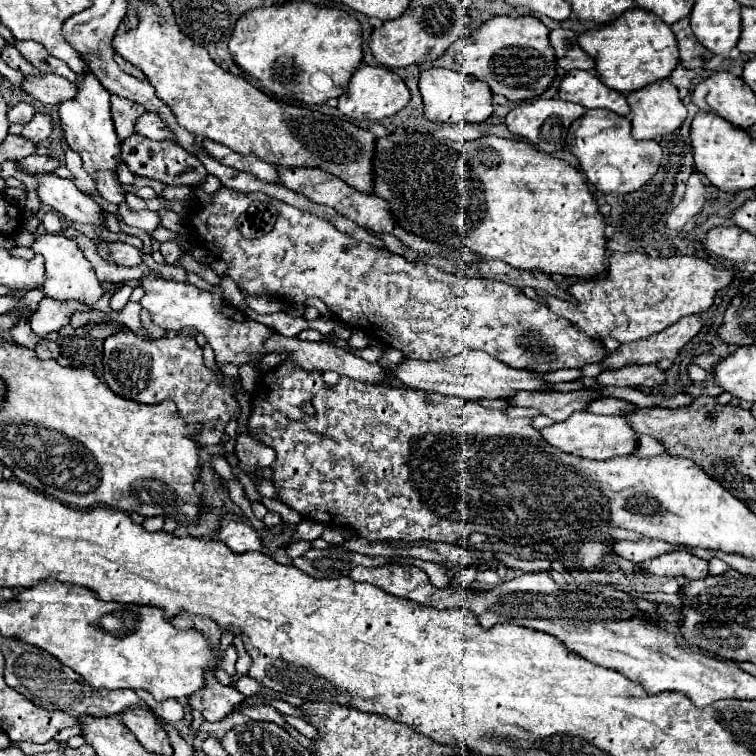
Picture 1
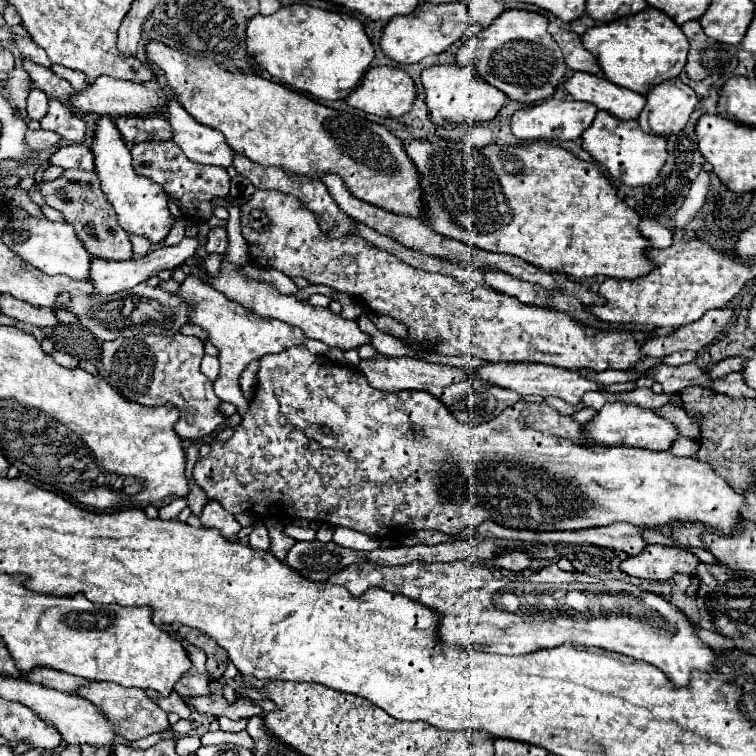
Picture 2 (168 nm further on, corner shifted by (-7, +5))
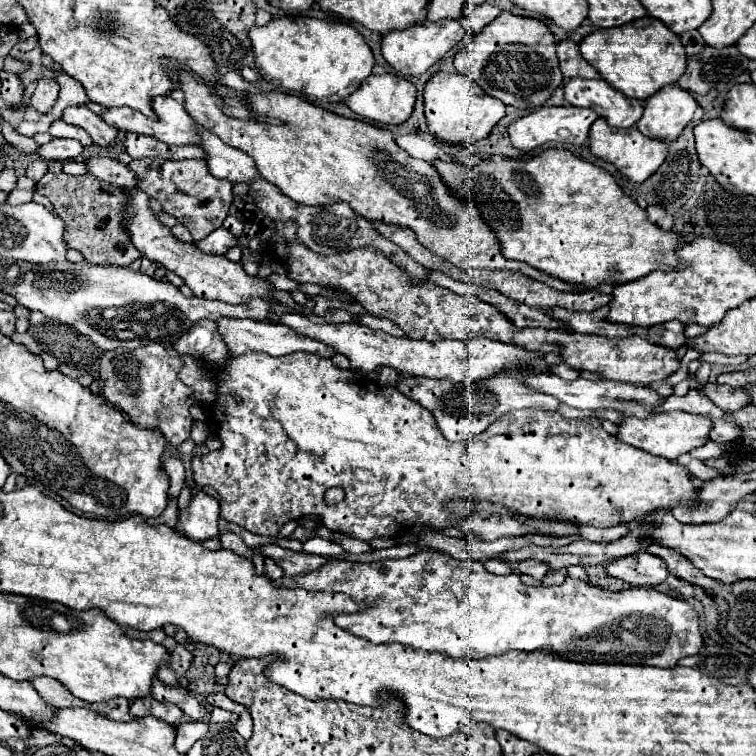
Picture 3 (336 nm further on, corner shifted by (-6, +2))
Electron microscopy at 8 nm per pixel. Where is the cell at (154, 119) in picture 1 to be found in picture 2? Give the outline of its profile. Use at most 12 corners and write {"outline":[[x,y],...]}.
{"outline":[[169,101],[173,141],[195,163],[231,167],[223,133]]}

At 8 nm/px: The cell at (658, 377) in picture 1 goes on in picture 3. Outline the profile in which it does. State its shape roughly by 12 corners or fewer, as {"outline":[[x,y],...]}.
{"outline":[[696,384],[720,410],[738,410],[746,404],[740,388]]}

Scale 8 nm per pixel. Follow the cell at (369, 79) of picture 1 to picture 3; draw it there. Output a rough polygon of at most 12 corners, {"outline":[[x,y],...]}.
{"outline":[[370,74],[346,100],[376,124],[402,124],[416,86],[396,74]]}

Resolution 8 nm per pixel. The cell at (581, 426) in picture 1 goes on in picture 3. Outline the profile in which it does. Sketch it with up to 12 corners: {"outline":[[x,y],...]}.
{"outline":[[688,412],[624,416],[616,438],[676,460],[708,442],[712,422]]}

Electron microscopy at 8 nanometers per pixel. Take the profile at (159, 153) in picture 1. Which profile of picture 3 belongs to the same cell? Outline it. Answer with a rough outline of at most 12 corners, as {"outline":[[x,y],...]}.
{"outline":[[136,158],[136,188],[194,242],[220,228],[232,182],[204,160]]}

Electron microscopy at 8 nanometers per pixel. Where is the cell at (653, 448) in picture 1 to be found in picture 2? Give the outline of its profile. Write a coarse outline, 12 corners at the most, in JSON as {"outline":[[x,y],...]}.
{"outline":[[679,437],[673,455],[695,457],[699,445],[693,439]]}

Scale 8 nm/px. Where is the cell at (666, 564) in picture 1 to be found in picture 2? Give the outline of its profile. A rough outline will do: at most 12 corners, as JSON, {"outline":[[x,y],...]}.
{"outline":[[647,545],[619,569],[631,577],[669,581],[693,573],[699,559],[677,547]]}

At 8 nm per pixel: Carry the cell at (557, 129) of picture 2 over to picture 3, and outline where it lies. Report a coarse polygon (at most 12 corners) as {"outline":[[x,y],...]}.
{"outline":[[542,106],[508,126],[524,152],[548,140],[582,146],[598,114]]}

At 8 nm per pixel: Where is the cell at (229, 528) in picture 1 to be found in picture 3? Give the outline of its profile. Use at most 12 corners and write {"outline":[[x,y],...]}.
{"outline":[[194,492],[180,514],[184,534],[200,542],[220,536],[218,500]]}

